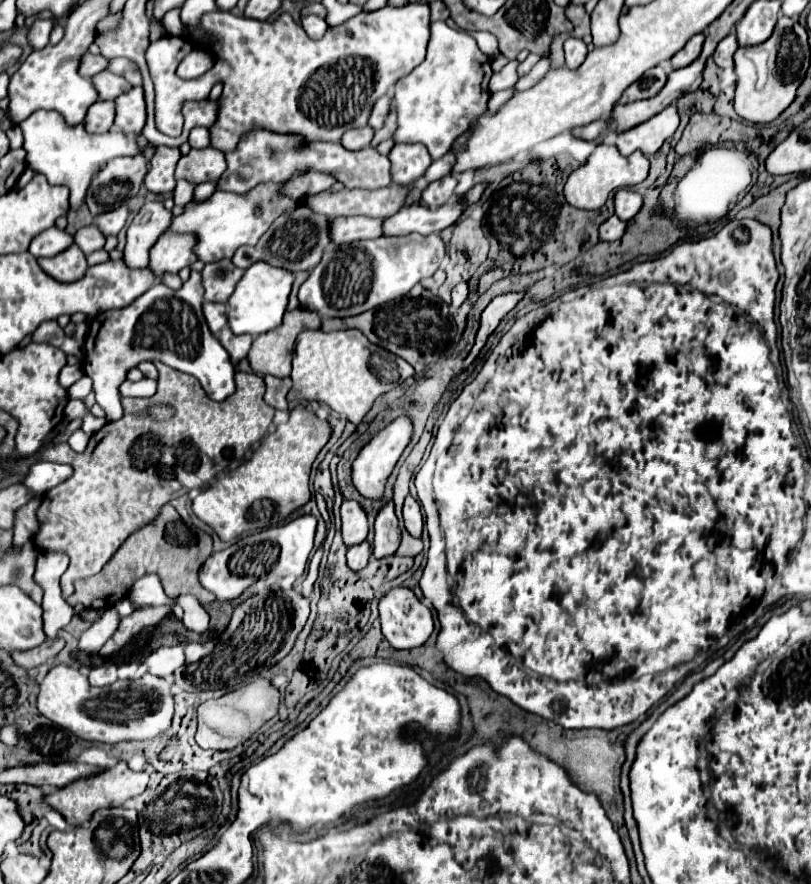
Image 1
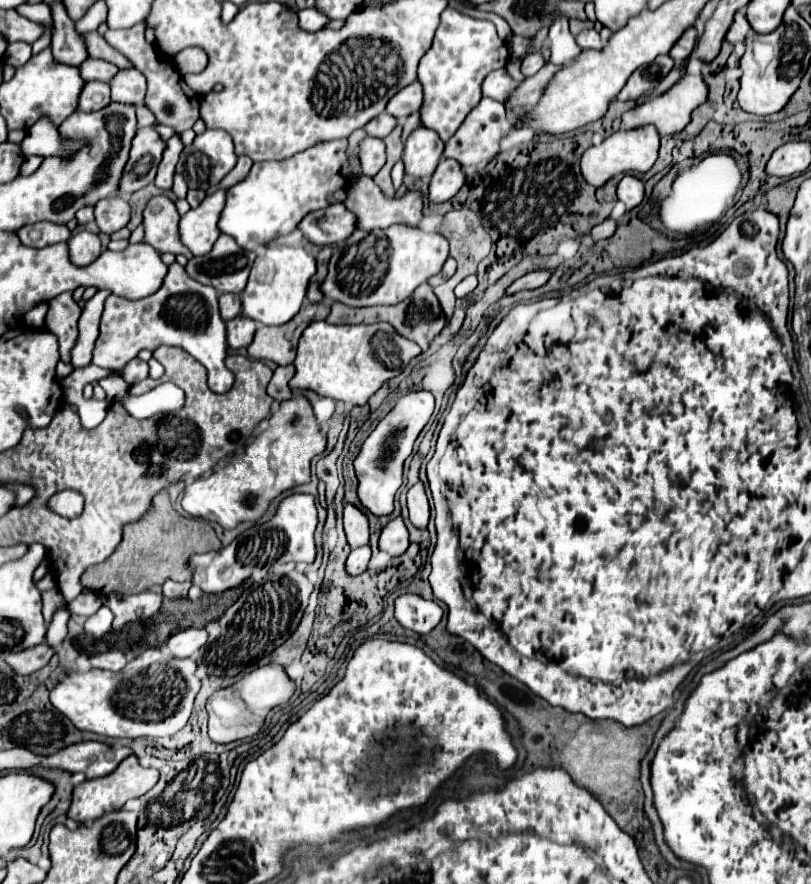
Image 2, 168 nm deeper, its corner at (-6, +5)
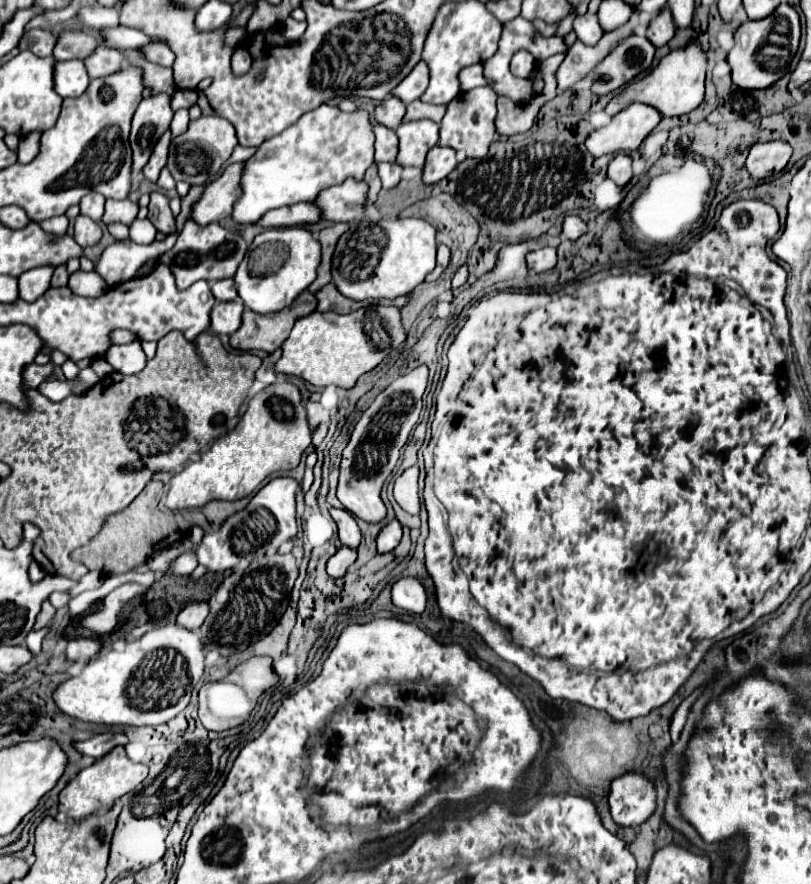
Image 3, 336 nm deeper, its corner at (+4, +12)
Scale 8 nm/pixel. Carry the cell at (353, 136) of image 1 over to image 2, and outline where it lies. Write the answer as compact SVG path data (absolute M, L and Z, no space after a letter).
M383 111L379 117L371 119L367 125L365 125L365 131L371 135L371 137L387 137L393 129L397 127L397 117L389 115L387 111Z

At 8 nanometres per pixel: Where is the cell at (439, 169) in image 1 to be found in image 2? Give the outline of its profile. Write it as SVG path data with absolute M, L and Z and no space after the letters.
M483 97L479 101L479 105L459 125L459 129L455 131L455 135L445 143L443 157L457 159L463 167L477 165L481 161L491 161L499 153L499 139L505 135L505 127L507 127L505 105L499 103L499 101L495 101L495 99Z

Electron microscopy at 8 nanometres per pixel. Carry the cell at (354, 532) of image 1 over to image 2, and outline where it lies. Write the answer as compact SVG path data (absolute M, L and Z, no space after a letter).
M345 505L343 523L345 523L345 533L351 549L363 547L369 543L369 521L361 509L353 505Z

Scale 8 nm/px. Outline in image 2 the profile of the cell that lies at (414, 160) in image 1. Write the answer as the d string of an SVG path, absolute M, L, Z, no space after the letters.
M415 129L405 141L405 173L413 177L431 177L443 155L443 147L443 141L433 129Z

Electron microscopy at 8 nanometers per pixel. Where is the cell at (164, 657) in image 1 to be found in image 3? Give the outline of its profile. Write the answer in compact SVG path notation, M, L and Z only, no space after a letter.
M191 602L191 604L187 604L187 606L179 612L177 624L183 626L183 628L187 628L187 630L193 630L193 632L195 632L195 630L201 628L203 620L207 618L207 614L209 614L207 602Z

